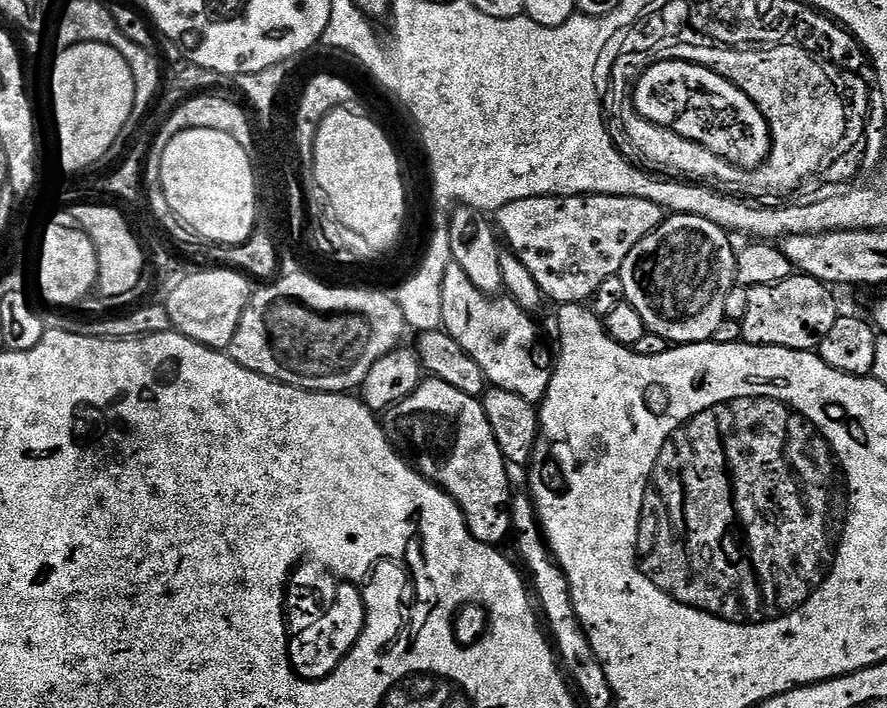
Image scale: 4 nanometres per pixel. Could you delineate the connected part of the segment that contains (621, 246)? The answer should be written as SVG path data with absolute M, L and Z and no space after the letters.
M535 196L510 202L495 213L494 220L498 225L503 243L534 274L534 282L543 290L545 297L556 306L566 304L584 304L606 282L606 278L619 276L630 250L646 238L666 219L665 209L646 198L633 196Z

